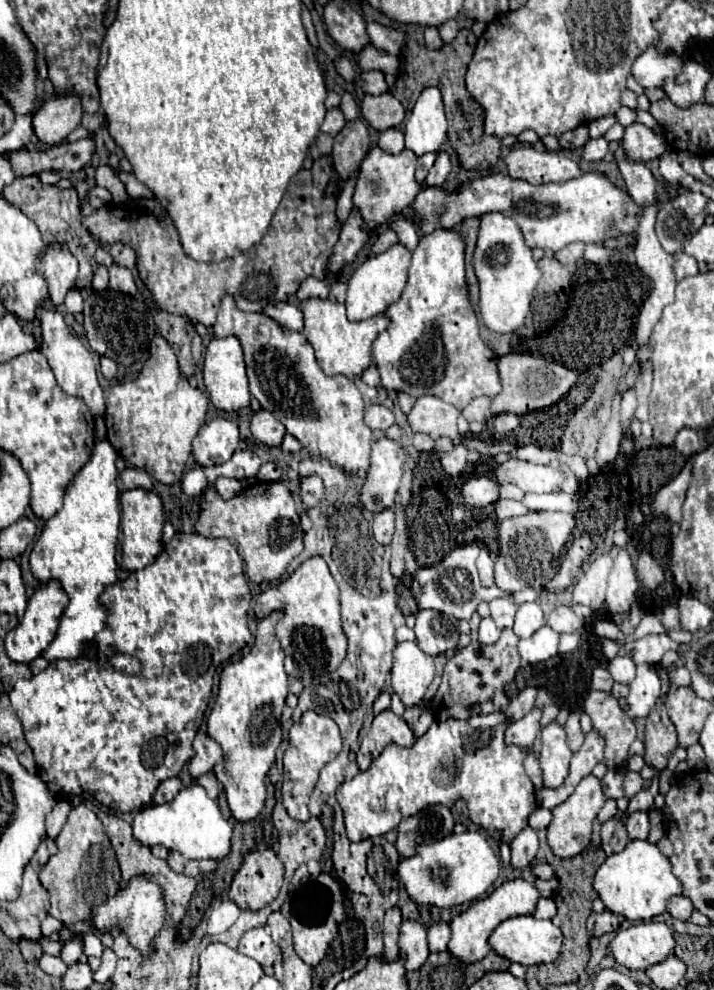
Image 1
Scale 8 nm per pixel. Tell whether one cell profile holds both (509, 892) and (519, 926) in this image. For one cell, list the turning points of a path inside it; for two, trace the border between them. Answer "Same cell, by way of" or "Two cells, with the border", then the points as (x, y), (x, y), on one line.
Two cells, with the border (491, 950), (488, 939), (502, 921), (512, 917), (519, 917), (520, 915), (532, 914)

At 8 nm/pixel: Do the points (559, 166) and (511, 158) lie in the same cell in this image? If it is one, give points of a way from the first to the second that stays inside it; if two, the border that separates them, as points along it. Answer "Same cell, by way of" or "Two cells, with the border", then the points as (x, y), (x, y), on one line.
Same cell, by way of (552, 163)

